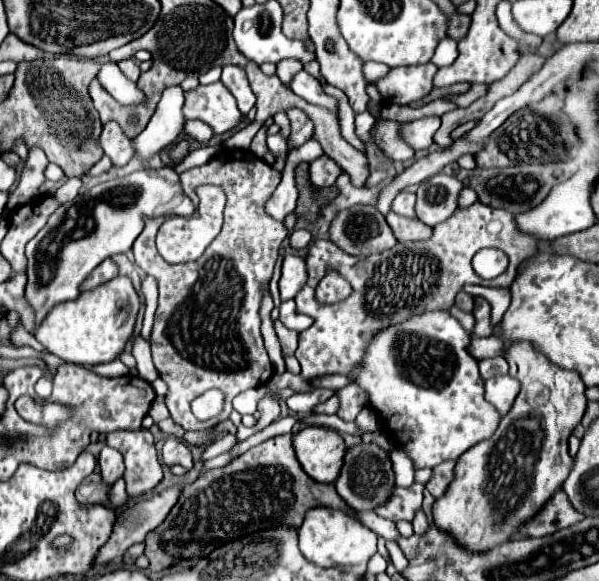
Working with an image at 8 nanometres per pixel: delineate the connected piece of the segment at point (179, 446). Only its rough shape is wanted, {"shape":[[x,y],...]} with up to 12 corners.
{"shape":[[168,437],[162,447],[164,465],[192,469],[192,453],[186,441]]}

